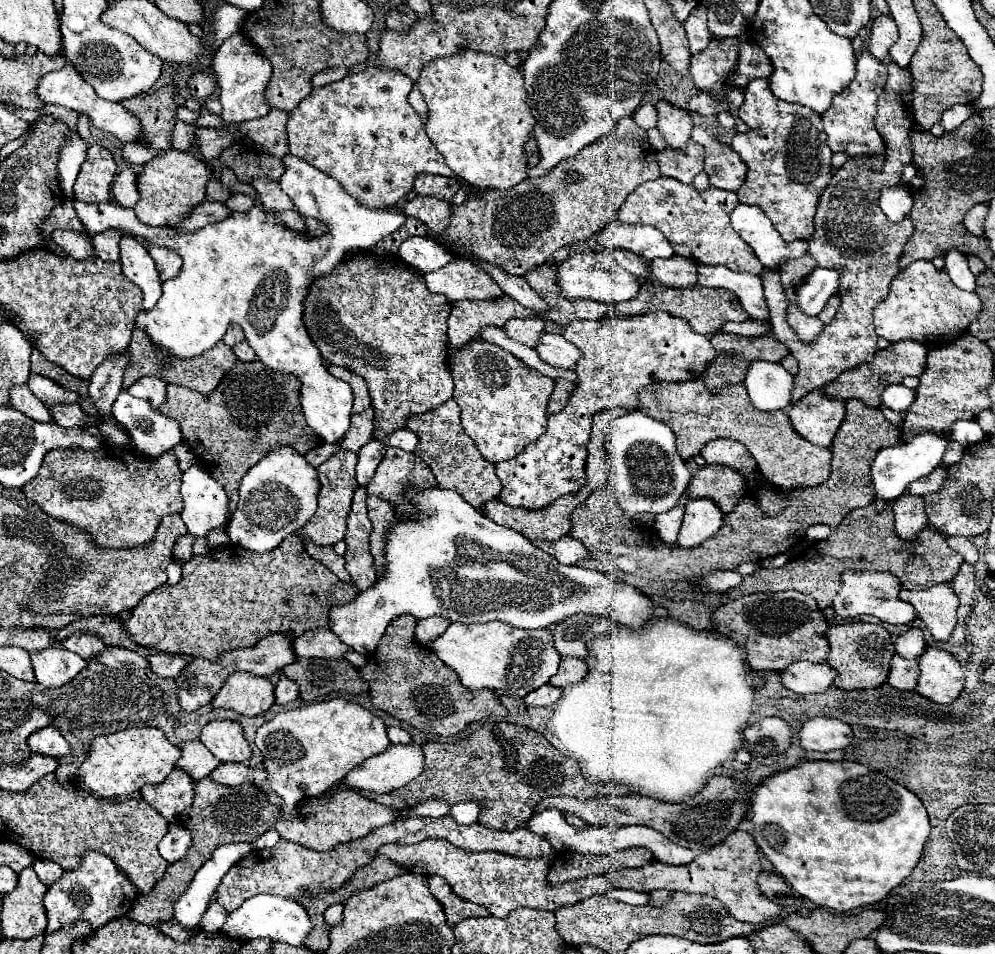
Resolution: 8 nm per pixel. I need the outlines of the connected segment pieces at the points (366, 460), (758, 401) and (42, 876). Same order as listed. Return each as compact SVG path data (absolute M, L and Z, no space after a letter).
M371 440L357 452L357 468L355 468L355 478L359 486L367 486L369 480L373 478L375 470L385 455L385 445L381 440Z
M753 362L745 376L749 400L759 410L781 410L791 400L793 376L775 362Z
M41 858L33 862L33 870L37 872L39 880L41 880L45 886L55 884L55 882L59 880L59 876L63 874L63 868L61 868L59 864L55 864L55 862L51 862L51 860L41 860Z

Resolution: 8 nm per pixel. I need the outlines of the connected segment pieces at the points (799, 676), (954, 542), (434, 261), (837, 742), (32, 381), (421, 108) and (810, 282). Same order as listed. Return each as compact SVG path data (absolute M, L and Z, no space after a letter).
M795 662L781 672L781 680L785 688L805 694L805 692L825 692L833 686L837 672L829 664L813 664L813 662Z
M945 536L945 540L947 540L947 544L949 544L955 552L959 552L959 554L965 556L965 562L967 562L967 564L975 564L975 562L977 562L977 548L971 544L969 538Z
M409 236L401 242L399 256L417 270L421 268L421 272L433 272L453 258L429 236Z
M811 718L803 724L799 740L805 750L829 752L847 748L853 742L853 730L849 724L837 718Z
M31 374L29 376L29 390L45 404L73 404L79 402L79 394L75 392L67 392L67 388L59 388L59 384L51 384L51 380L47 380L45 376L39 374Z
M413 88L413 90L411 90L411 94L409 94L409 104L411 104L411 108L421 116L421 120L425 122L425 120L427 120L427 116L429 116L429 112L427 112L425 100L423 100L423 96L421 96L421 92L419 92L417 88Z
M815 268L809 276L805 276L797 286L799 308L810 316L817 316L827 304L829 296L837 292L839 272L827 268Z

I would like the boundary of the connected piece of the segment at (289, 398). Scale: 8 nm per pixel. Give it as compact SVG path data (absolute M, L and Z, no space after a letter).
M237 362L215 388L203 396L193 388L167 384L167 400L159 408L171 420L177 420L183 440L193 450L203 470L223 486L229 496L229 514L237 510L237 490L241 476L277 446L291 446L299 454L319 444L319 436L307 426L299 404L299 380L295 376L269 370L263 362Z

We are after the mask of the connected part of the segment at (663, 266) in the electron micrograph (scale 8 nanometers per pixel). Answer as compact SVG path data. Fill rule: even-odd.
M677 254L667 260L655 258L651 262L651 274L669 288L691 288L697 284L697 264Z

